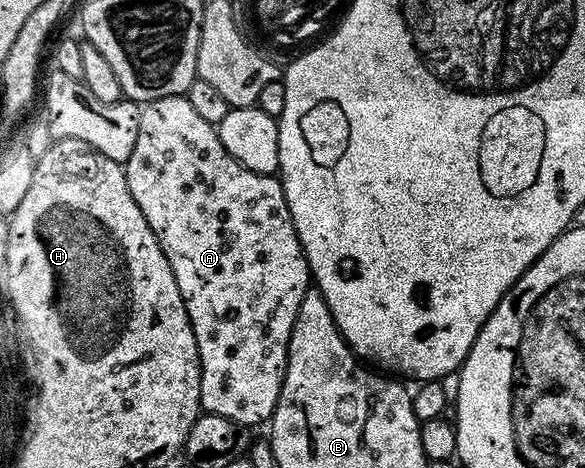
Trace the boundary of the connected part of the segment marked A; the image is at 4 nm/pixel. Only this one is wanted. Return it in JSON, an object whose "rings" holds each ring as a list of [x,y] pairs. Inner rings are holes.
{"rings":[[[187,94],[162,97],[141,106],[138,117],[138,141],[134,141],[134,153],[130,153],[128,162],[124,164],[124,172],[126,185],[130,185],[130,197],[134,197],[138,209],[142,209],[142,217],[146,217],[146,225],[150,225],[154,237],[158,237],[158,245],[162,253],[166,253],[166,261],[170,261],[174,281],[178,281],[178,293],[182,293],[182,301],[186,305],[186,313],[194,329],[194,341],[198,345],[200,358],[201,408],[209,415],[226,417],[249,429],[255,428],[255,423],[267,424],[278,403],[278,393],[282,389],[282,381],[286,373],[290,329],[294,329],[294,317],[298,317],[298,305],[302,305],[302,297],[310,289],[308,262],[296,236],[294,221],[290,217],[290,209],[279,178],[276,175],[259,175],[246,169],[238,161],[234,161],[234,157],[226,153],[214,124],[204,120],[191,107]]]}

